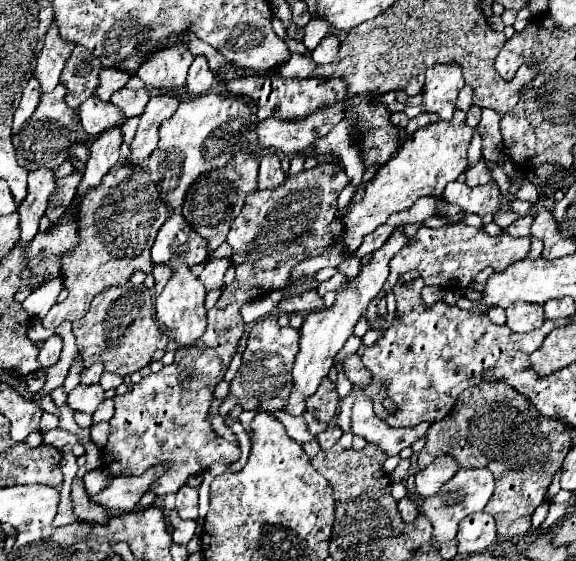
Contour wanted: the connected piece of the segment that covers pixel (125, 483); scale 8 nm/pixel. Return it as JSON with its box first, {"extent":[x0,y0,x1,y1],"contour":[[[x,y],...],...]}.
{"extent":[92,464,166,512],"contour":[[[158,464],[158,468],[148,468],[142,476],[112,478],[112,482],[102,492],[92,496],[92,500],[106,508],[128,512],[138,504],[142,494],[148,492],[150,484],[154,484],[154,480],[162,476],[162,472],[166,472],[166,464]]]}

